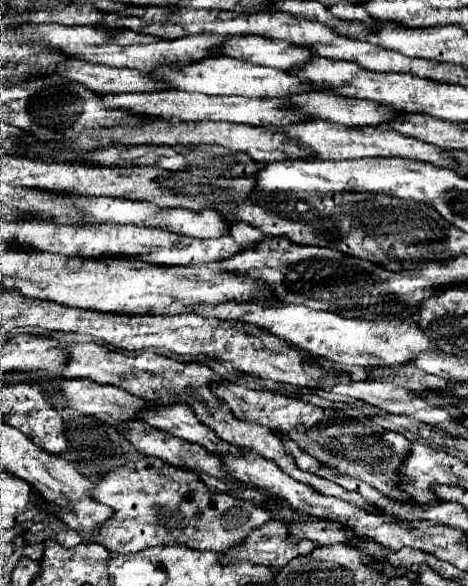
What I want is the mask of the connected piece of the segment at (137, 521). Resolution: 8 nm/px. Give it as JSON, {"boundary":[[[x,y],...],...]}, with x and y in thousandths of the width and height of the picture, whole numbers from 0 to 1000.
{"boundary":[[[303,782],[239,799],[209,823],[201,853],[231,860],[248,874],[244,884],[218,898],[214,928],[252,945],[282,945],[321,932],[363,928],[393,928],[415,939],[487,942],[509,932],[534,904],[581,887],[573,870],[543,863],[538,857],[517,857],[491,843],[457,843],[423,809],[359,795],[338,782]]]}

